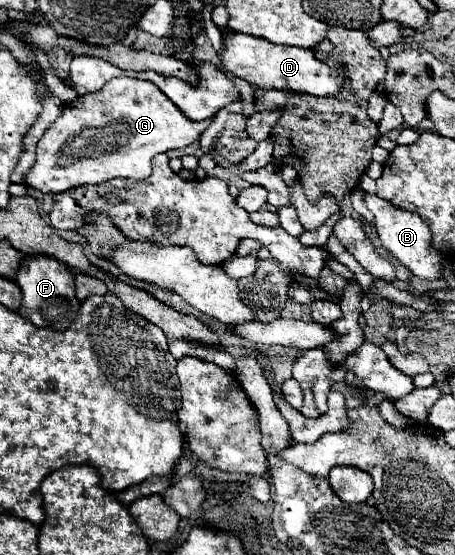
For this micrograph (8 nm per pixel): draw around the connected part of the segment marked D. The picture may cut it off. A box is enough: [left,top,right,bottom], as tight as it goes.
[221,33,345,95]

